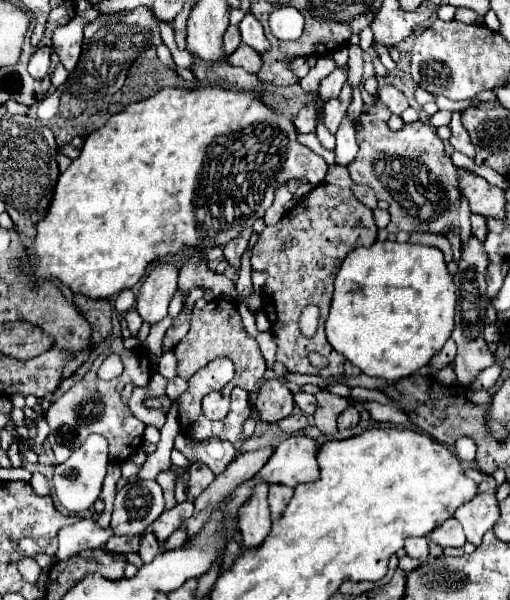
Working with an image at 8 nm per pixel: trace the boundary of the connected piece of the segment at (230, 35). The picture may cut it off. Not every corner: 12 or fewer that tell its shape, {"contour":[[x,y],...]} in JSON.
{"contour":[[229,25],[223,47],[231,55],[241,45],[239,27]]}

